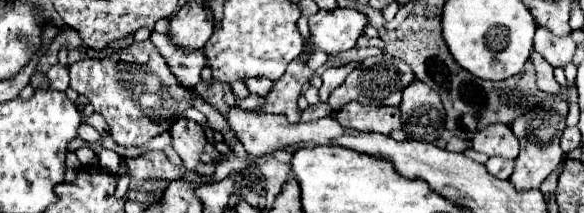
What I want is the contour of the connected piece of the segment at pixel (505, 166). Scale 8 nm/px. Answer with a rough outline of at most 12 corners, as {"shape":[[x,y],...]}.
{"shape":[[490,158],[486,168],[492,176],[508,180],[514,162]]}

